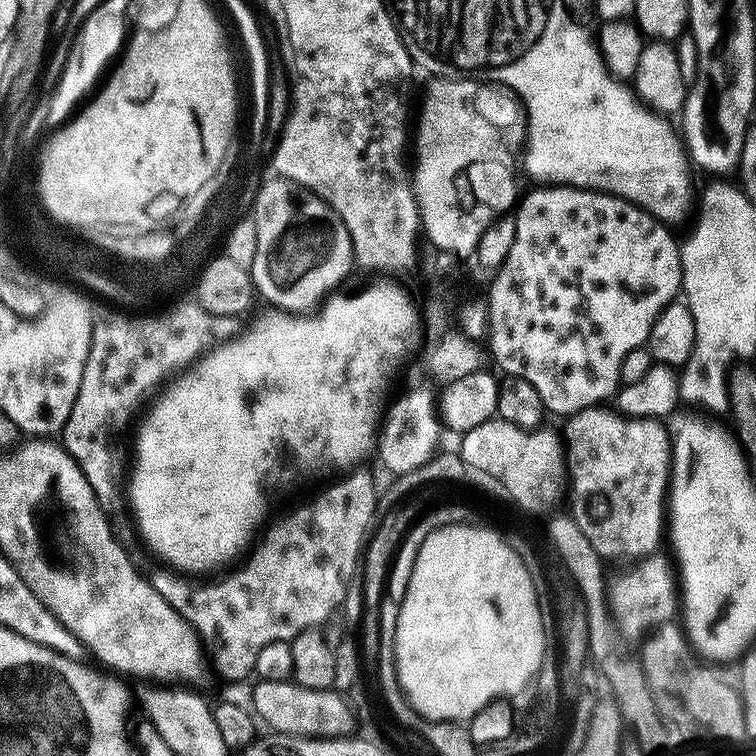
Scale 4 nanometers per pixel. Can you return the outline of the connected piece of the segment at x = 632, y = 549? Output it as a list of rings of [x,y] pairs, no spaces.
[[[597,406],[575,412],[563,421],[562,443],[564,446],[564,459],[566,461],[566,492],[572,495],[572,509],[570,515],[578,522],[582,534],[593,547],[596,555],[608,560],[636,560],[639,556],[648,556],[660,544],[660,535],[666,532],[666,501],[670,496],[670,469],[672,467],[672,446],[670,432],[663,428],[659,419],[638,420],[630,416],[622,416],[614,410],[607,412],[607,407]]]

